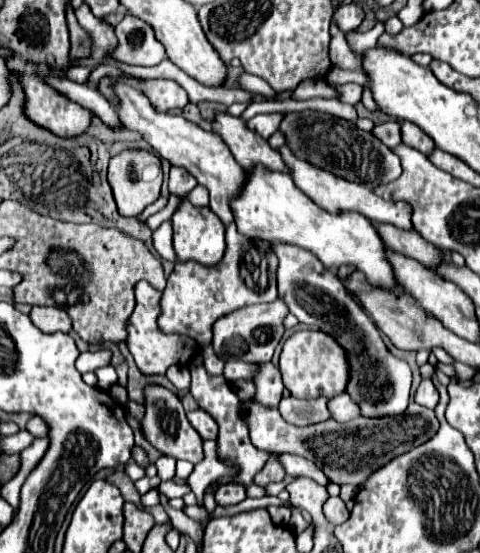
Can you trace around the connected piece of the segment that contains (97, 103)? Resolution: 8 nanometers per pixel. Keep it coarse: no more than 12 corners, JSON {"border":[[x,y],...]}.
{"border":[[54,79],[54,89],[90,109],[108,127],[120,129],[116,111],[92,87]]}

